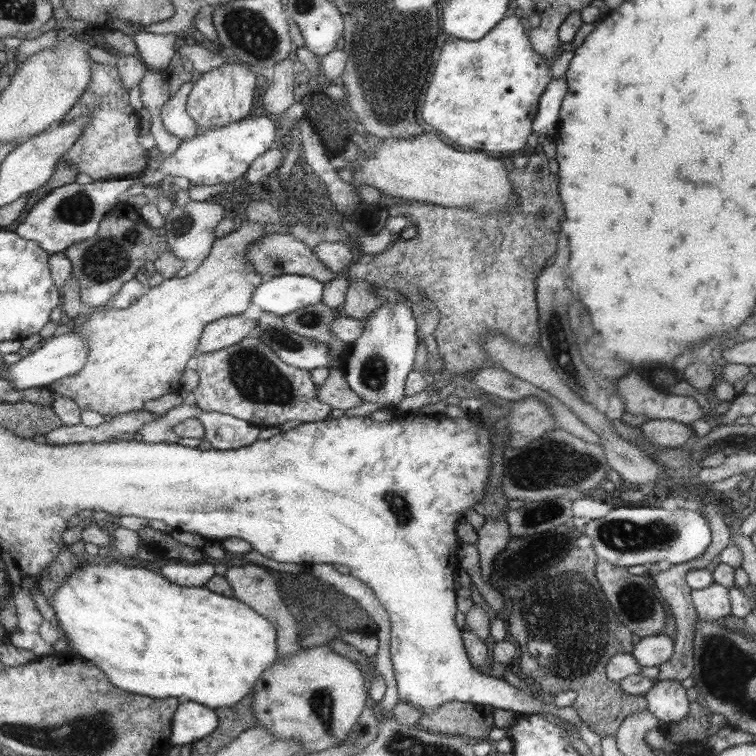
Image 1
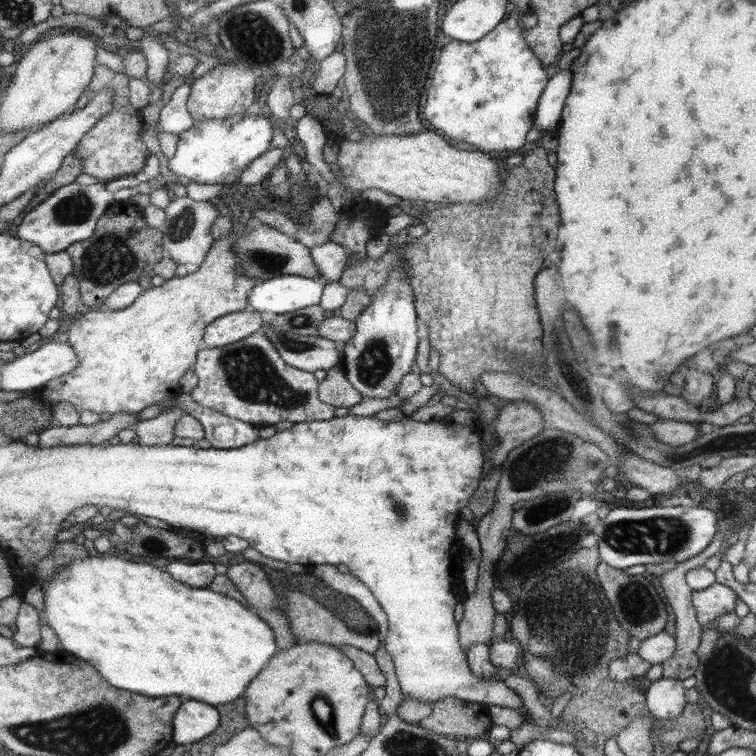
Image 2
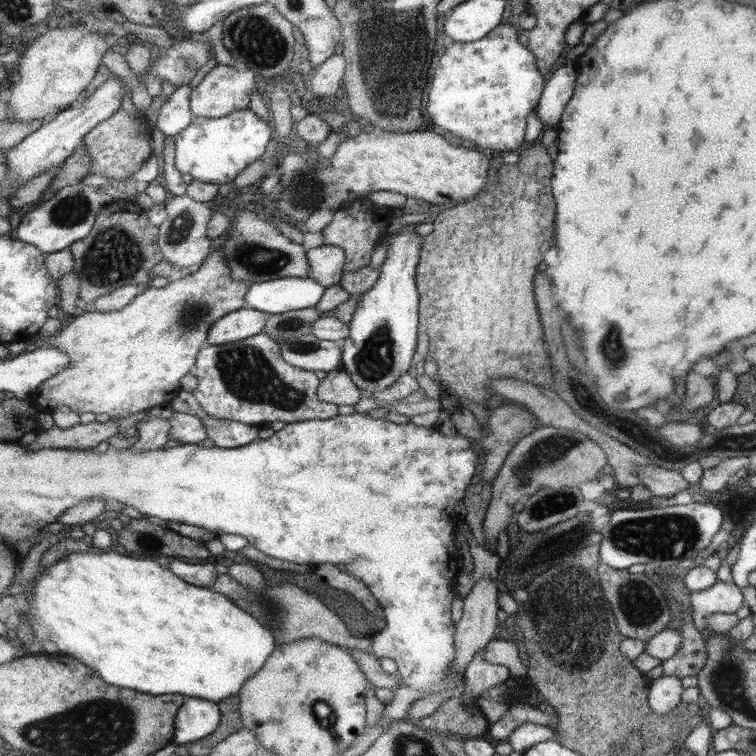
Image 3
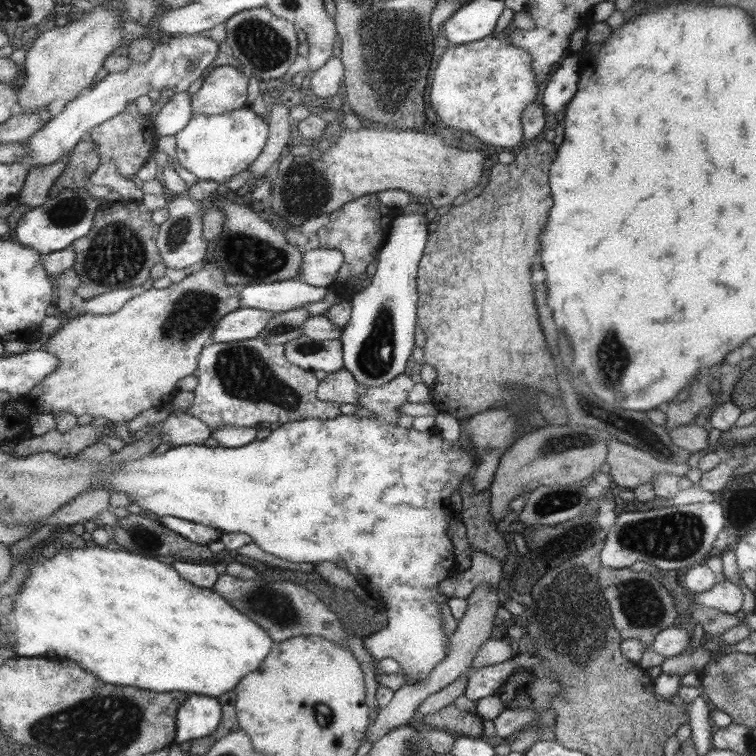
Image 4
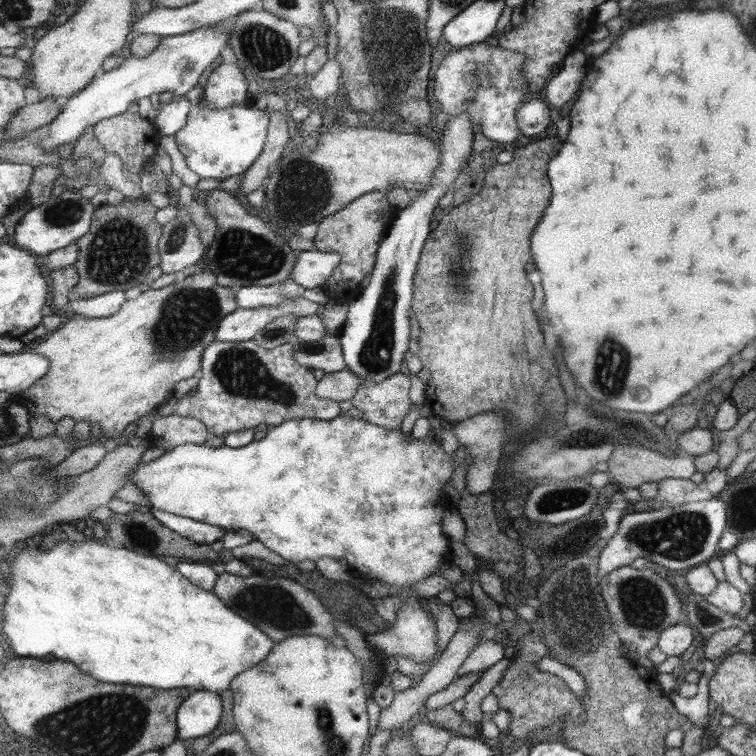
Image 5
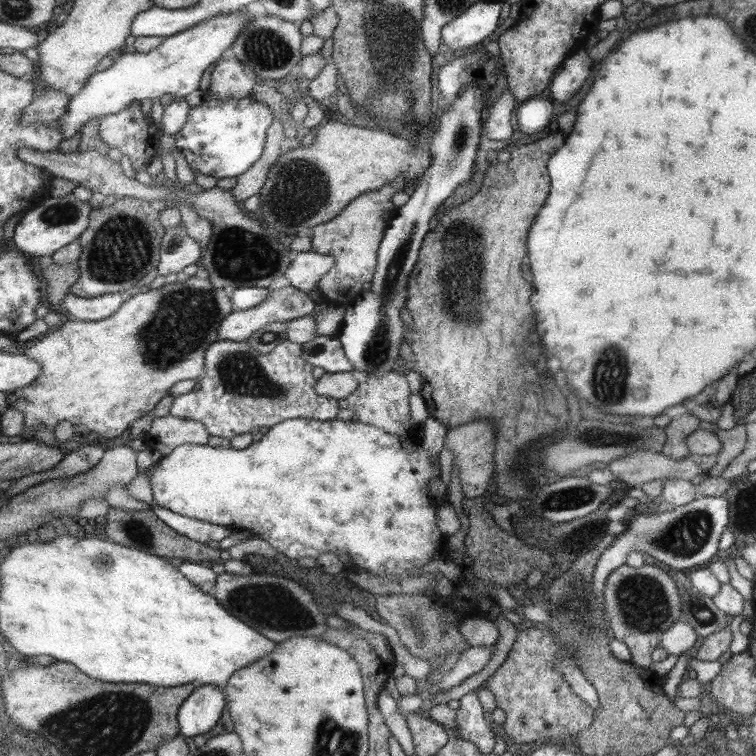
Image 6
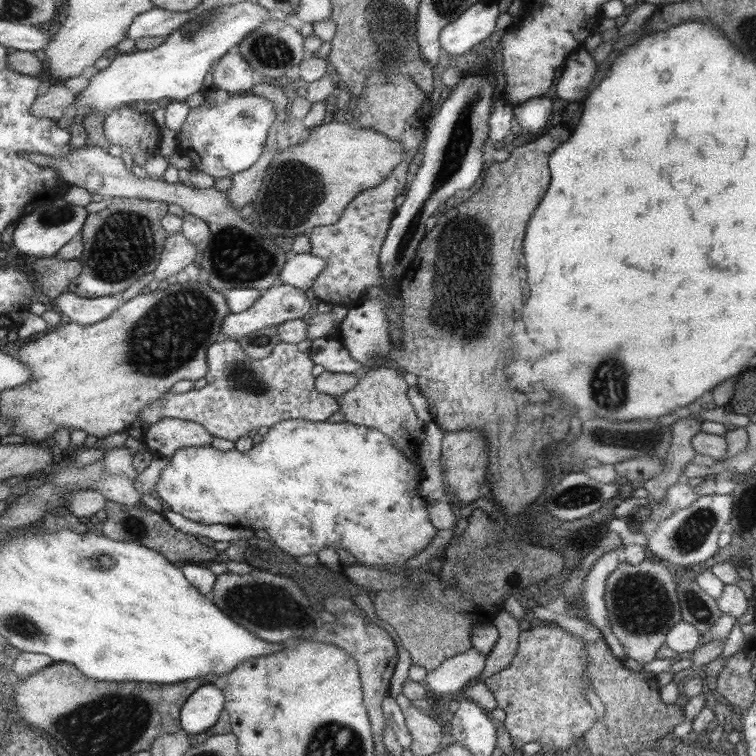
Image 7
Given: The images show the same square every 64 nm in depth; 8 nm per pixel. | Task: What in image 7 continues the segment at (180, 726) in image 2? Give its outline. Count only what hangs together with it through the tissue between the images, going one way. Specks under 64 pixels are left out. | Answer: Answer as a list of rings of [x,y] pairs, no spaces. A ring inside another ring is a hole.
[[[211,681],[205,682],[198,686],[188,697],[181,708],[181,729],[188,735],[195,736],[200,732],[209,733],[209,726],[213,726],[219,718],[219,712],[223,710],[223,696],[221,690],[217,688]]]

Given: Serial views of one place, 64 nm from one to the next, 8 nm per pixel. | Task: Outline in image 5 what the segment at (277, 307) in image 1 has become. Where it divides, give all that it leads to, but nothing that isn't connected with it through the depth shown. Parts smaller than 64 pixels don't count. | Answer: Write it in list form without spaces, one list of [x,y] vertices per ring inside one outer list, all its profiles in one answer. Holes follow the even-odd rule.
[[[289,281],[284,285],[277,283],[269,286],[242,286],[234,289],[234,296],[237,298],[238,308],[252,309],[259,307],[273,307],[283,299],[305,299],[324,306],[329,300],[326,289],[322,287],[301,288],[295,282]]]

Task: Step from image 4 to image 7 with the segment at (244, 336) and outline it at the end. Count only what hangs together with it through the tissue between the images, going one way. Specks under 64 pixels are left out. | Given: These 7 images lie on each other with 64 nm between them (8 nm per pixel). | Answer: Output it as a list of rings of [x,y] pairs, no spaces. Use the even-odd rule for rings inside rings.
[[[282,284],[280,286],[270,286],[264,289],[262,295],[259,295],[258,302],[254,306],[247,308],[246,311],[231,313],[226,316],[222,322],[222,339],[234,339],[237,337],[244,337],[250,332],[265,328],[267,326],[276,326],[288,320],[306,318],[313,312],[313,307],[307,301],[304,291],[301,289]]]

